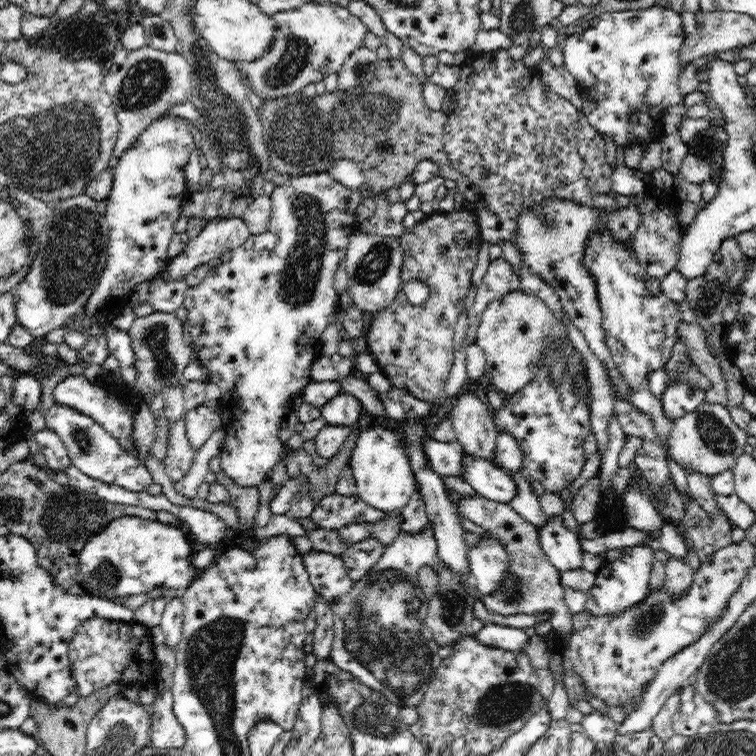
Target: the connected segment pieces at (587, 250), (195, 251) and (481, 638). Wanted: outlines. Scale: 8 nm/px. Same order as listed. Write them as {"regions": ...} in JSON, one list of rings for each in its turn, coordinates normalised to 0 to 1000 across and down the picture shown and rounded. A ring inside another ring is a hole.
{"regions":[[[[804,300],[780,306],[774,317],[769,348],[780,361],[788,380],[791,402],[798,418],[798,435],[810,466],[810,476],[817,483],[825,504],[844,515],[854,493],[876,488],[889,468],[894,448],[898,447],[897,429],[901,426],[901,415],[897,411],[897,401],[886,397],[876,384],[874,369],[857,364],[852,351],[847,349],[841,332],[831,324],[832,319],[815,316],[812,308],[804,306]]],[[[298,288],[278,290],[262,312],[249,319],[246,328],[239,335],[235,335],[235,339],[221,343],[206,368],[212,368],[220,373],[238,370],[238,368],[243,368],[247,362],[251,362],[261,352],[272,349],[282,341],[294,339],[296,333],[320,325],[331,311],[331,306],[320,288],[302,288],[302,291],[298,291]]],[[[661,827],[639,828],[632,836],[624,837],[624,840],[626,844],[638,852],[673,861],[693,860],[700,847],[700,843],[690,832]]]]}

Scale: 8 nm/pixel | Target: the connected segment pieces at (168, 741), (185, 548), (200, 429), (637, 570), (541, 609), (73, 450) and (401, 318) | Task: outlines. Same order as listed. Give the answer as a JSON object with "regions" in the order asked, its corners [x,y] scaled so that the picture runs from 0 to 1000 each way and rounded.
{"regions":[[[[225,914],[208,921],[202,929],[198,940],[198,985],[204,989],[229,991],[243,987],[243,966],[233,952],[228,930]]],[[[161,683],[143,692],[136,704],[111,722],[104,734],[107,761],[123,779],[151,791],[167,791],[206,778],[228,778],[239,784],[262,757],[253,749],[251,716],[245,698],[181,683]]],[[[271,533],[247,542],[241,554],[246,577],[259,594],[263,594],[282,571],[294,565],[290,544],[279,542]]],[[[841,720],[841,722],[828,722],[828,725],[819,728],[820,735],[795,749],[790,755],[791,765],[786,767],[786,775],[775,782],[774,808],[784,815],[817,812],[825,804],[847,796],[854,784],[860,783],[857,770],[861,751],[868,742],[862,722],[860,720]]],[[[601,655],[599,657],[607,683],[646,700],[651,705],[651,712],[656,712],[676,739],[676,751],[672,754],[665,778],[656,786],[639,788],[643,803],[655,812],[665,815],[726,812],[731,836],[743,837],[750,845],[755,836],[758,813],[746,795],[741,757],[725,742],[717,724],[712,721],[710,696],[693,688],[673,665],[646,661],[635,655]]],[[[71,533],[58,549],[58,556],[60,566],[71,570],[82,581],[94,612],[111,627],[130,634],[130,638],[152,640],[172,651],[192,649],[201,640],[198,626],[185,608],[167,597],[156,581],[123,553]]],[[[615,270],[597,280],[581,279],[563,284],[545,302],[537,303],[525,316],[533,333],[529,368],[533,373],[545,369],[561,372],[566,377],[569,392],[558,405],[545,405],[536,399],[534,385],[526,385],[522,396],[511,409],[491,417],[491,425],[481,444],[483,452],[487,456],[488,468],[520,513],[537,515],[545,524],[566,534],[577,534],[577,532],[583,534],[589,529],[589,505],[599,478],[599,430],[612,413],[612,397],[622,376],[619,370],[630,352],[638,321],[634,290]]]]}

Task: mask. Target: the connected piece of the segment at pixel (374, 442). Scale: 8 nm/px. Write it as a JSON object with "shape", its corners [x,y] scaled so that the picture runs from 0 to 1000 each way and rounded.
{"shape":[[[488,566],[478,571],[464,595],[460,615],[466,623],[474,659],[505,677],[529,677],[530,672],[553,651],[538,593],[525,569]]]}

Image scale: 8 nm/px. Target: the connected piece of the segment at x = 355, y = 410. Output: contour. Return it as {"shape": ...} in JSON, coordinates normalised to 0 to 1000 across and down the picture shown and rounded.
{"shape":[[[450,517],[439,529],[423,540],[425,552],[434,562],[459,563],[471,558],[480,546],[480,540],[463,520]]]}

